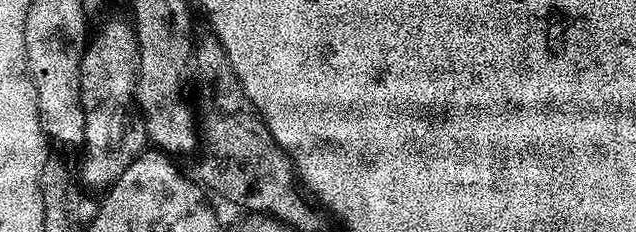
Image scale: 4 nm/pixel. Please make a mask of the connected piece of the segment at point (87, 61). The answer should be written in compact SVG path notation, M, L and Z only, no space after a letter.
M108 21L97 35L95 32L94 38L84 48L80 66L80 100L86 117L82 152L84 151L84 179L92 187L107 188L149 146L148 130L144 127L144 116L140 113L134 93L134 81L139 70L140 46L136 32L123 22Z

